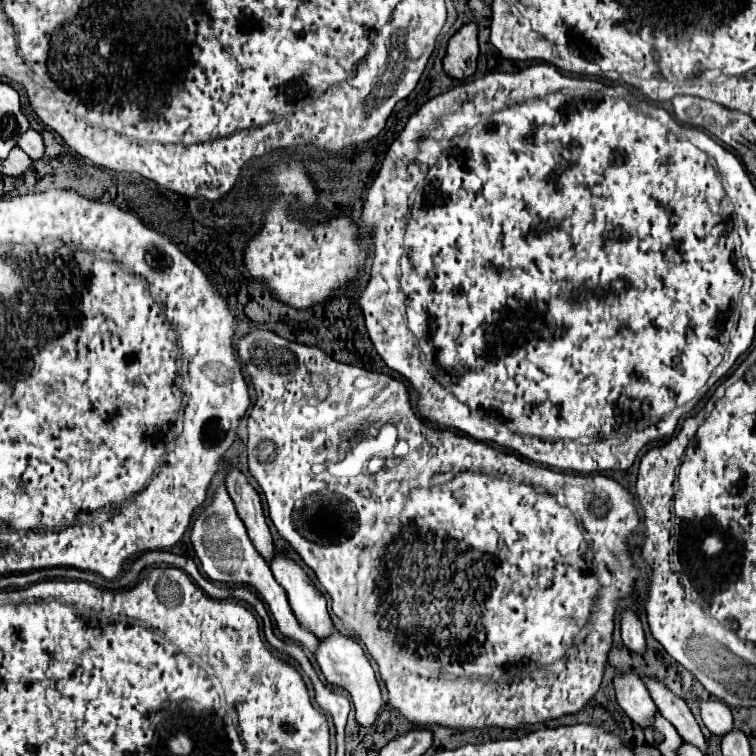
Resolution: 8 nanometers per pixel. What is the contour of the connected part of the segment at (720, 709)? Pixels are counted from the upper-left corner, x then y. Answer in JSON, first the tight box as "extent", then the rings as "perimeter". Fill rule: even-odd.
{"extent":[700,700,734,738],"perimeter":[[[718,700],[700,702],[700,716],[702,716],[704,726],[706,726],[714,736],[720,736],[720,738],[722,738],[724,734],[728,734],[728,732],[734,728],[730,708],[728,708],[724,702],[718,702]]]}

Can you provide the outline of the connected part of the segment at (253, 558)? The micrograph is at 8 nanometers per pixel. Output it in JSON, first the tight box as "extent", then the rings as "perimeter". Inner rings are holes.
{"extent":[190,484,318,654],"perimeter":[[[224,484],[218,486],[216,496],[212,498],[212,502],[208,506],[204,506],[204,510],[198,514],[198,518],[196,518],[194,526],[192,526],[190,540],[192,540],[196,556],[202,562],[204,574],[212,582],[252,586],[264,598],[264,602],[268,604],[280,634],[284,638],[290,638],[292,642],[298,642],[300,646],[308,648],[312,654],[316,654],[318,638],[312,638],[312,634],[308,634],[308,630],[304,630],[300,626],[300,622],[296,622],[296,616],[292,614],[292,610],[288,606],[288,598],[286,598],[282,586],[276,584],[268,564],[264,562],[264,558],[256,552],[254,544],[250,542],[250,538],[248,538],[248,534],[244,530],[244,522],[240,522],[236,510],[234,510],[234,502],[232,502],[232,498],[228,498],[228,492],[226,492]]]}

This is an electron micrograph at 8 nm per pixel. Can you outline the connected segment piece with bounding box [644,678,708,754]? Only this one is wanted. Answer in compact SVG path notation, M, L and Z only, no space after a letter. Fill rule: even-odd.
M644 678L644 682L650 688L650 694L652 694L652 700L656 702L656 706L658 706L658 712L676 728L676 732L682 736L682 740L696 746L702 754L706 754L708 744L702 736L702 730L700 730L696 718L692 716L690 708L686 706L686 702L680 700L678 696L674 696L656 678Z

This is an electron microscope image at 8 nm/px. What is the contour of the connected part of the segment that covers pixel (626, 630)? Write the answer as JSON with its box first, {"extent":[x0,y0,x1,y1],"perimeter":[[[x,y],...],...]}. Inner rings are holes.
{"extent":[622,612,646,656],"perimeter":[[[632,612],[622,614],[622,640],[630,652],[644,656],[644,652],[646,652],[644,630],[642,630],[640,620]]]}

